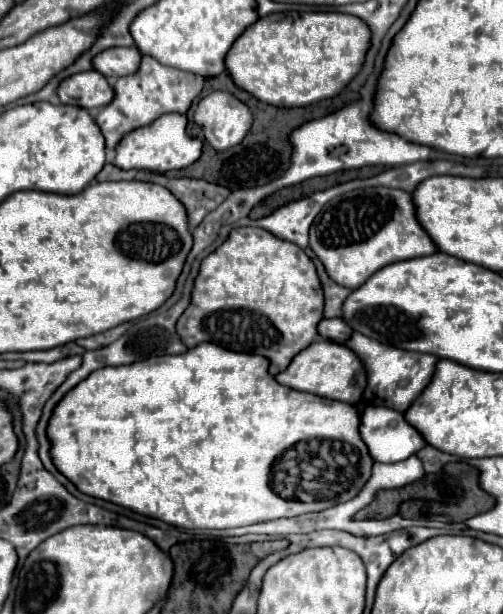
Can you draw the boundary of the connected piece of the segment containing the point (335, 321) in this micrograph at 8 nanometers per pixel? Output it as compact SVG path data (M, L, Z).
M330 318L330 320L322 320L320 322L318 332L320 332L320 336L324 340L332 340L332 342L344 344L350 338L352 328L344 322L344 318Z

